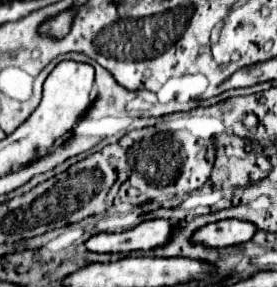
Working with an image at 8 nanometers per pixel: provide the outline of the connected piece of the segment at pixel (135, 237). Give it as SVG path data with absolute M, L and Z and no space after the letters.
M167 219L143 221L129 231L93 235L85 241L85 249L93 253L129 253L137 249L153 249L167 243L173 225L175 223Z

